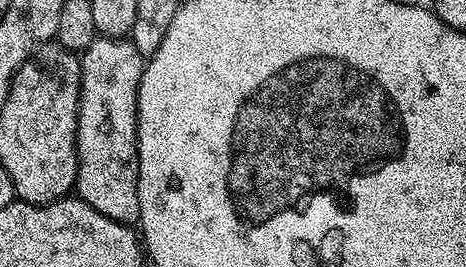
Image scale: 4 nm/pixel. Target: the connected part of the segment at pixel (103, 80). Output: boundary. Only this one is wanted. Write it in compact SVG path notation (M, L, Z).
M97 37L80 56L81 106L77 120L76 194L99 213L117 223L133 225L140 220L139 157L137 156L137 90L141 87L143 56L125 37Z

